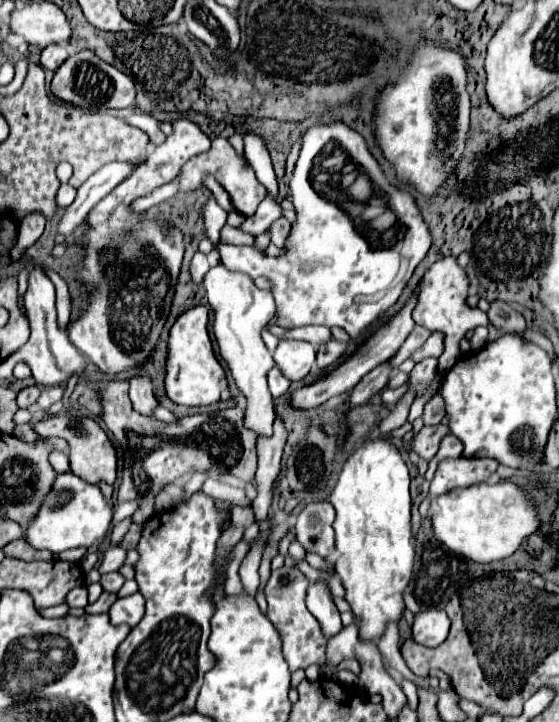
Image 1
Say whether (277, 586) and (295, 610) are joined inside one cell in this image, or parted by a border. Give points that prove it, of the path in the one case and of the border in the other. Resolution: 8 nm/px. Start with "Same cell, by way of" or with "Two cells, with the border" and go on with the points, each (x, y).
Same cell, by way of (293, 595)

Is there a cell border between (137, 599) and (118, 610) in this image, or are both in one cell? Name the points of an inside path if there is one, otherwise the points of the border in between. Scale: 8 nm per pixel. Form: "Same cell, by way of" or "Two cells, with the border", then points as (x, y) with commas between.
Same cell, by way of (120, 602)

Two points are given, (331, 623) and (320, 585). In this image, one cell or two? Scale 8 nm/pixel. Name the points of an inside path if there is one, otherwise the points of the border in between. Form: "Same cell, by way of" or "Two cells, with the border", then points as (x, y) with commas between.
Same cell, by way of (325, 611)

